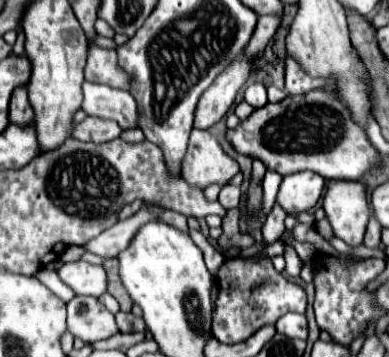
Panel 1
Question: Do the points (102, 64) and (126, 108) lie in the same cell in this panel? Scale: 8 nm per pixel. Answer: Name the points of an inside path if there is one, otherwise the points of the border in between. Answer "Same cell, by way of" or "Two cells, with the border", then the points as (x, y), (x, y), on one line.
Two cells, with the border (84, 81), (89, 81), (97, 84), (106, 84), (107, 86), (112, 86), (113, 88), (120, 88), (121, 90), (129, 91)

